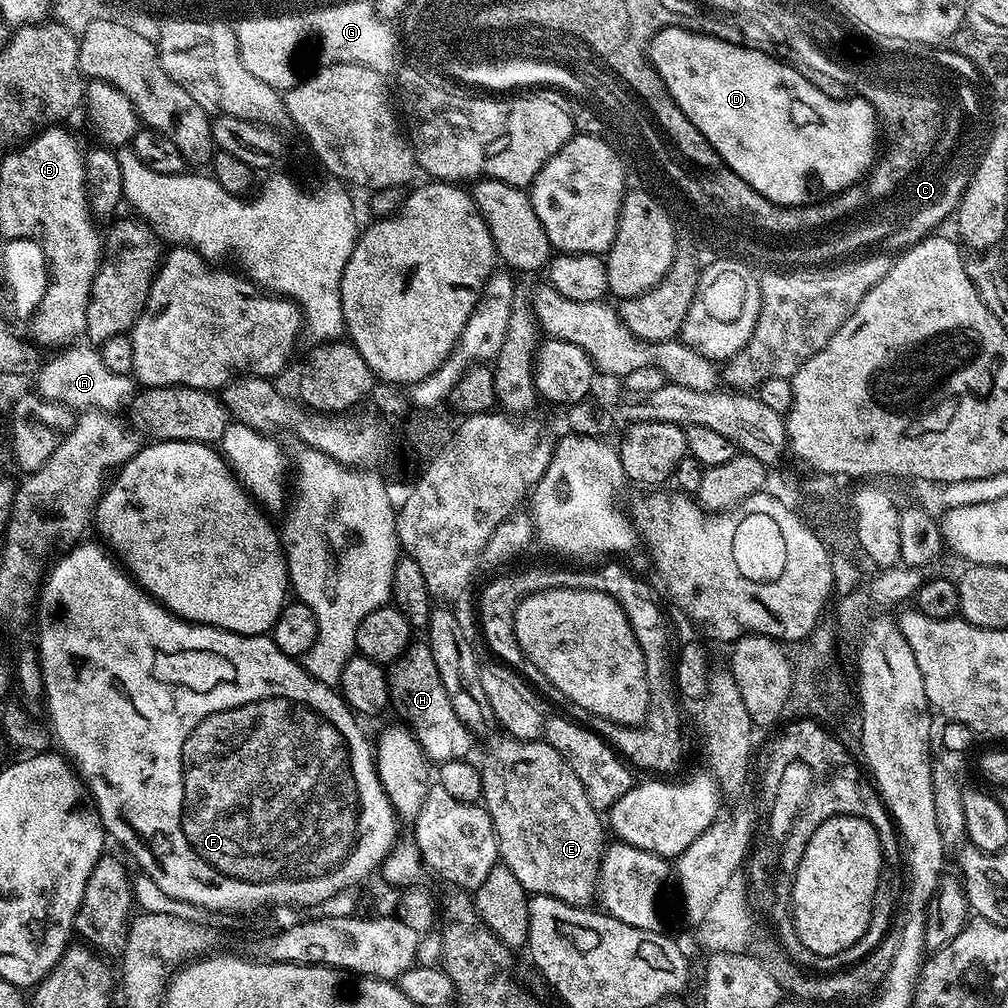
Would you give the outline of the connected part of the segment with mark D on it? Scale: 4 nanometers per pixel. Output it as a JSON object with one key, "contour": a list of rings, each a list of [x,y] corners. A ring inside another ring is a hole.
{"contour":[[[669,26],[663,28],[654,37],[649,45],[648,56],[651,65],[661,76],[664,83],[664,92],[674,103],[682,106],[682,111],[686,112],[690,119],[695,121],[696,125],[699,125],[700,128],[706,128],[705,138],[710,140],[711,145],[715,145],[715,148],[722,154],[722,158],[731,161],[731,166],[738,170],[738,177],[747,177],[749,186],[761,192],[765,197],[773,197],[774,201],[790,203],[795,206],[807,206],[813,202],[819,202],[833,194],[839,194],[848,188],[859,185],[877,159],[878,117],[876,111],[872,109],[871,102],[857,95],[853,95],[846,100],[830,98],[808,81],[799,67],[791,68],[790,65],[786,64],[788,62],[769,54],[767,51],[740,52],[740,48],[728,48],[723,38],[721,40],[699,40],[692,31],[683,26],[677,26],[677,28]]]}

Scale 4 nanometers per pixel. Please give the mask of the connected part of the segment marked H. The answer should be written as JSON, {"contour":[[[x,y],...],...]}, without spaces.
{"contour":[[[426,642],[416,643],[409,643],[408,649],[387,669],[391,703],[394,708],[396,704],[397,714],[405,720],[401,721],[416,737],[429,761],[465,759],[474,743],[472,731],[454,714],[454,706],[450,706],[450,697],[446,695],[446,686],[442,686],[430,646]]]}

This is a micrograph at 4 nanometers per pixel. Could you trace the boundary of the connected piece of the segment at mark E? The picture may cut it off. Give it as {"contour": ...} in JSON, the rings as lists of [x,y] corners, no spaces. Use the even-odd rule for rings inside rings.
{"contour":[[[503,739],[493,746],[480,773],[484,787],[482,804],[494,822],[500,860],[532,896],[553,896],[575,908],[588,908],[591,900],[595,901],[598,896],[600,862],[606,847],[606,824],[600,821],[603,820],[601,813],[590,806],[590,798],[586,798],[578,774],[570,770],[566,758],[562,758],[554,746],[545,744],[543,739]]]}

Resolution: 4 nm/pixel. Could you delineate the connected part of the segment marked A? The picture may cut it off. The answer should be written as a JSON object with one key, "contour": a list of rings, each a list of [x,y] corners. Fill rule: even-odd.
{"contour":[[[76,342],[61,347],[57,352],[60,352],[57,356],[41,363],[34,376],[35,391],[43,399],[52,400],[55,404],[65,404],[73,410],[99,410],[113,414],[119,413],[119,408],[125,409],[131,405],[138,392],[133,377],[129,374],[114,374],[114,370],[108,369],[106,362],[102,362],[99,347],[87,342]]]}

